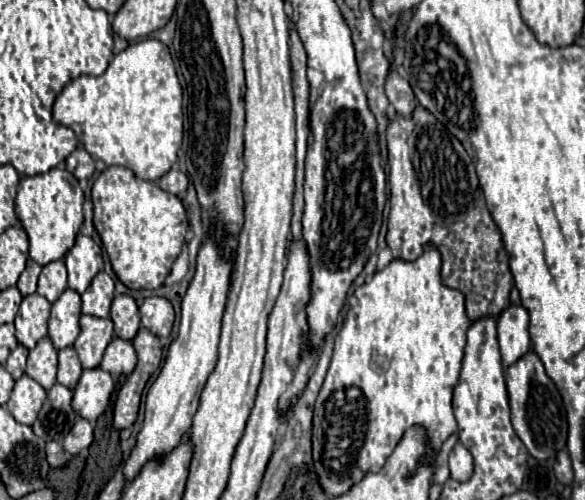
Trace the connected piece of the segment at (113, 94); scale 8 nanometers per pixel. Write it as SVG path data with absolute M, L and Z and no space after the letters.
M154 38L130 44L114 56L102 76L78 76L68 82L54 100L52 118L62 126L70 126L94 160L102 160L106 166L126 166L148 182L158 180L176 162L176 152L182 144L182 88L170 50Z

